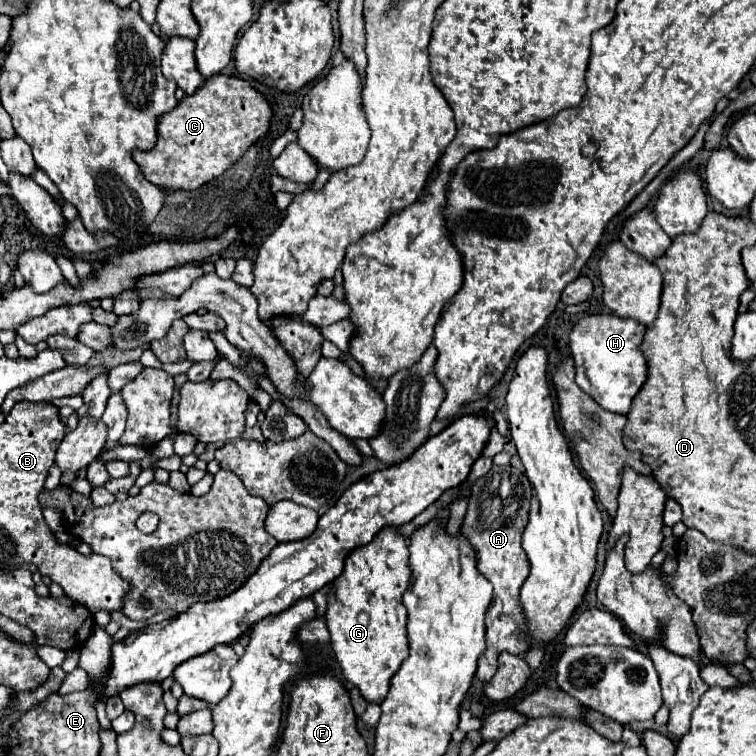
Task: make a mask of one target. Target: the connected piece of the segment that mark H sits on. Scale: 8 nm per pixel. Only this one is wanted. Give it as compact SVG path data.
M614 314L584 316L570 332L570 352L572 356L582 356L586 378L598 392L598 404L604 410L616 414L628 414L632 400L647 378L646 359L640 346L646 334L646 326L634 322L632 318L618 318Z

